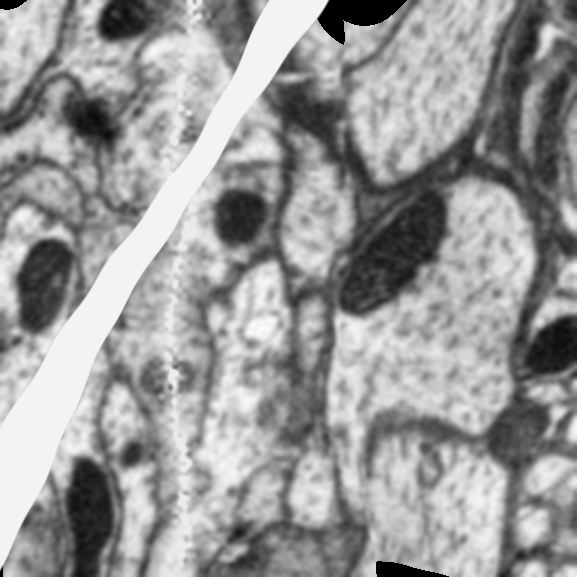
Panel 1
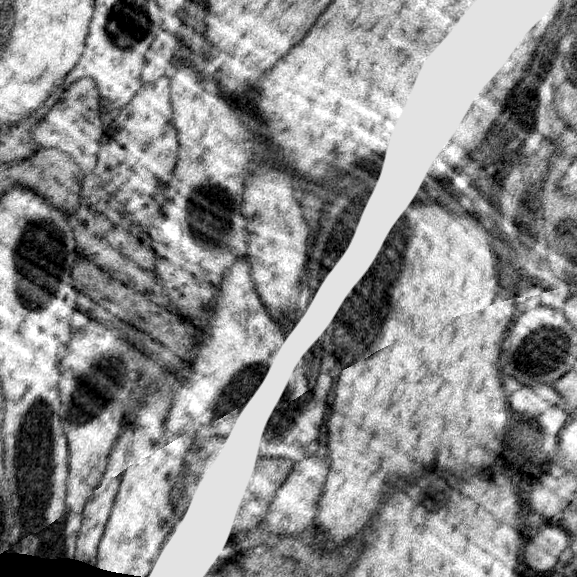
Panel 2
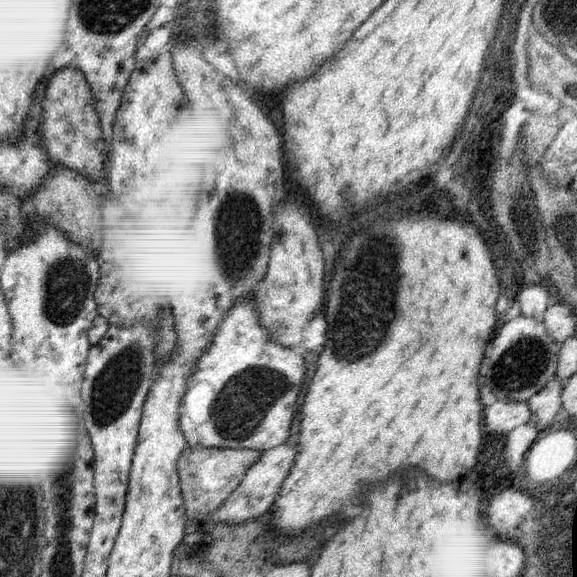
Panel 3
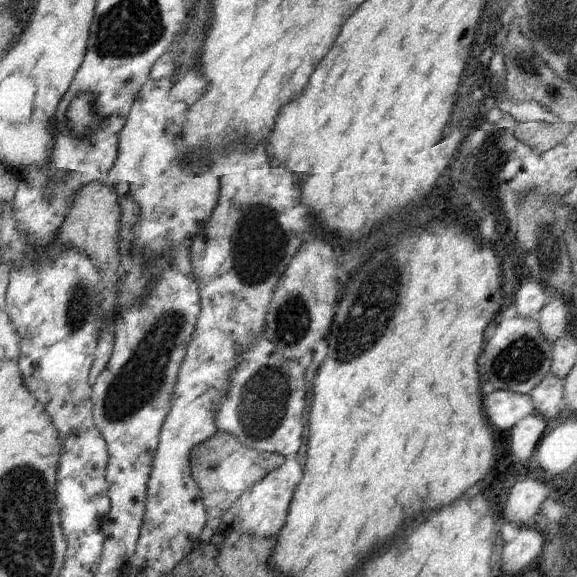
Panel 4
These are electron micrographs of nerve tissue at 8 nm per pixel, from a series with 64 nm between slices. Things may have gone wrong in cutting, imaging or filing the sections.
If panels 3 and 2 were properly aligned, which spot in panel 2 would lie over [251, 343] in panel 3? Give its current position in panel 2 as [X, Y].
[251, 332]

